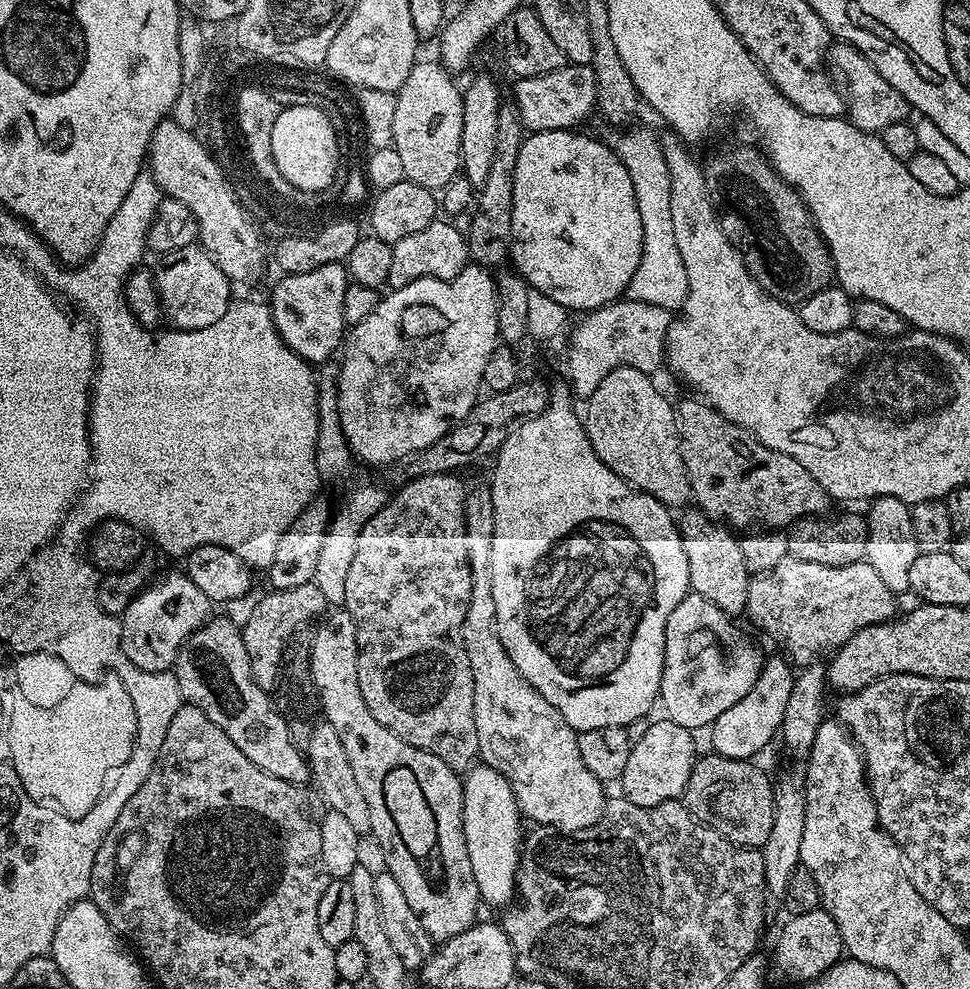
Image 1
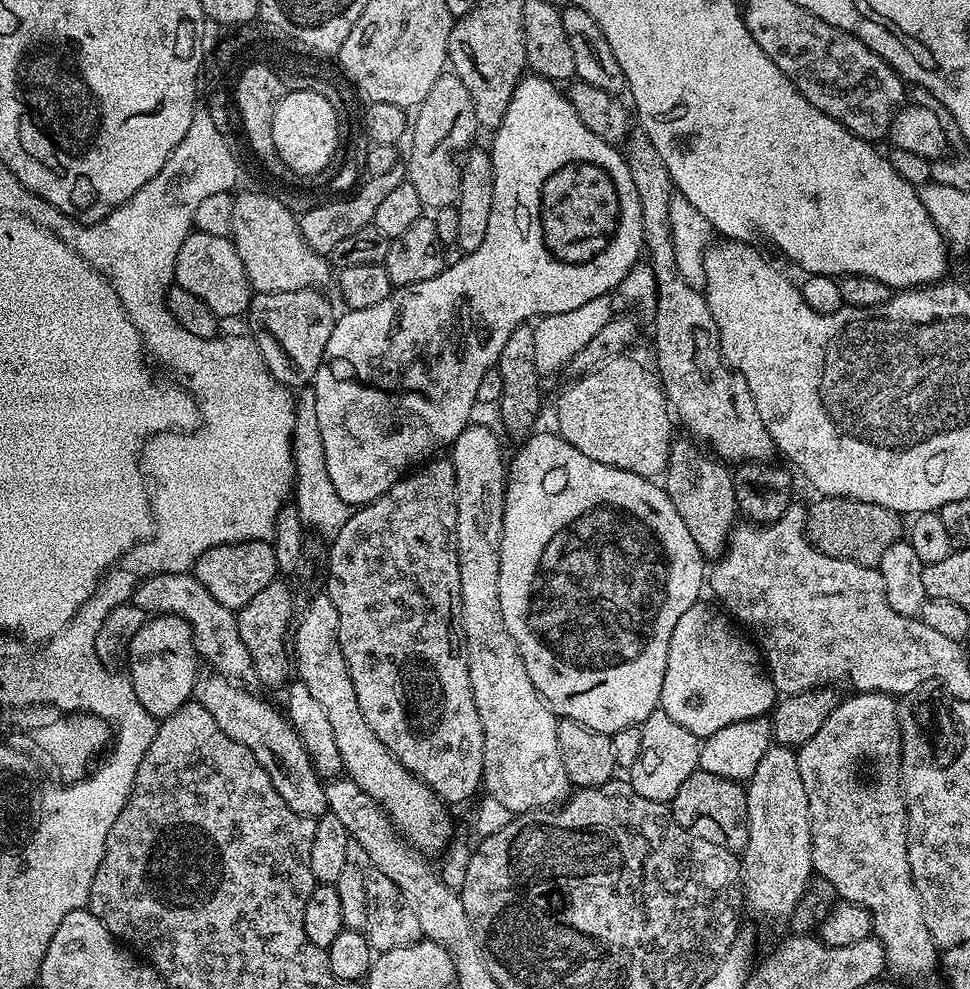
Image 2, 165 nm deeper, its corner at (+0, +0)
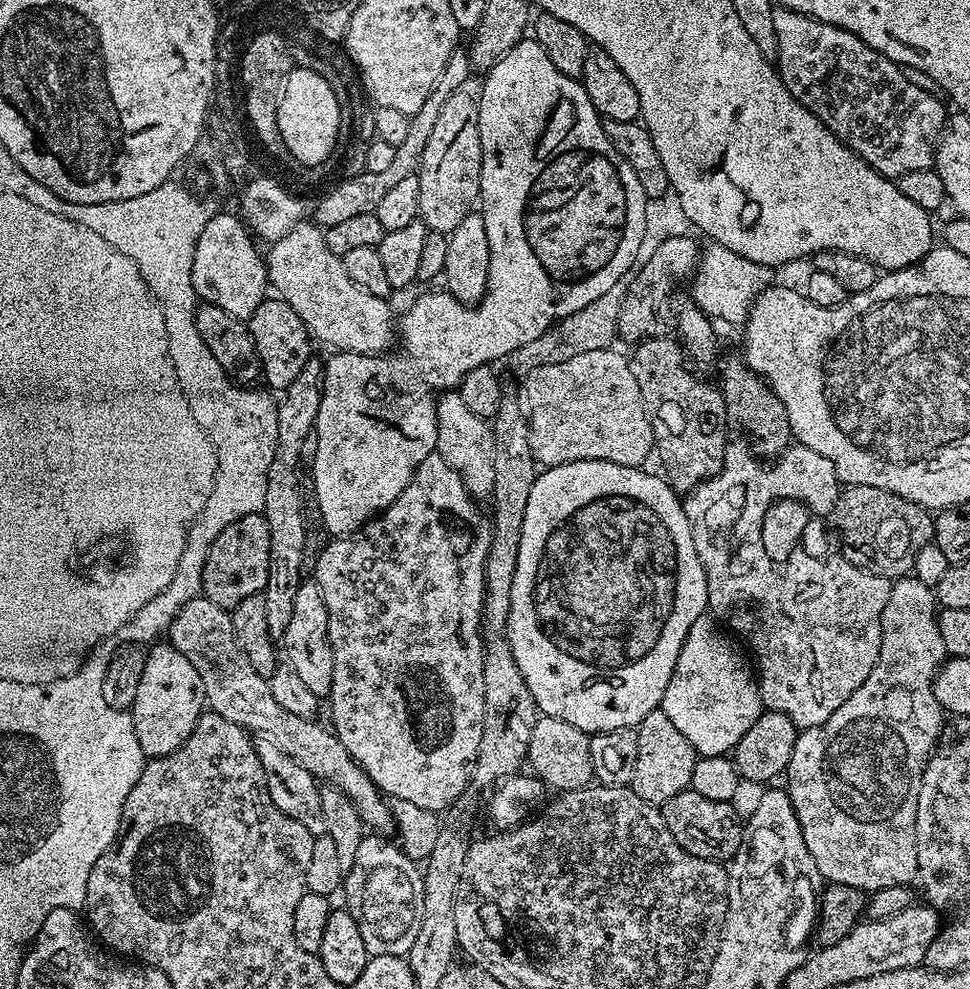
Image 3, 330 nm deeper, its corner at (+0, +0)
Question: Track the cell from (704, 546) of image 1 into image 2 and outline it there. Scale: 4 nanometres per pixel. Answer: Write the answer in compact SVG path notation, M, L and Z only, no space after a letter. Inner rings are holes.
M683 439L673 443L668 455L668 467L662 477L662 487L670 502L674 502L674 510L678 510L682 522L686 522L686 530L690 530L690 538L694 538L701 554L706 558L719 558L724 555L728 537L732 535L738 520L732 472L729 465L711 451L691 439Z

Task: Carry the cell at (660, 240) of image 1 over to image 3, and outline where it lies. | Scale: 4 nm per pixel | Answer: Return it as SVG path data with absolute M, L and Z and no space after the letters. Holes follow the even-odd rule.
M708 242L703 245L696 261L696 271L690 280L690 295L696 301L696 307L713 321L725 320L740 326L747 320L757 296L773 283L772 272L767 264L755 264L750 258L742 258L742 254L734 254L734 250L726 250L726 246Z

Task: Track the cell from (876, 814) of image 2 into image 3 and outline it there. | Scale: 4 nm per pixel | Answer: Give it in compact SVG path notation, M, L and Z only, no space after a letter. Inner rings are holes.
M909 574L892 580L892 589L890 590L890 598L886 598L886 610L882 610L882 646L878 650L878 662L874 662L874 670L870 670L870 678L866 678L866 682L862 682L862 686L858 690L854 690L854 694L850 694L850 698L846 698L846 702L842 702L842 706L838 706L838 710L834 710L834 714L830 714L830 718L826 718L826 722L822 722L813 728L803 729L797 735L796 745L794 746L794 754L790 754L790 762L786 773L786 791L790 802L794 806L794 810L798 814L798 822L802 826L802 838L806 838L806 848L810 850L810 856L814 858L814 862L818 866L821 877L828 884L845 884L846 886L854 886L860 888L865 894L871 894L880 891L886 887L911 885L918 876L918 850L916 849L916 815L918 814L918 786L922 786L922 774L926 770L928 760L934 755L936 745L940 743L940 731L943 730L946 723L946 713L940 707L940 698L934 687L941 664L946 659L946 651L942 640L942 634L939 633L939 622L937 620L938 605L933 589L926 582L922 582L915 574Z

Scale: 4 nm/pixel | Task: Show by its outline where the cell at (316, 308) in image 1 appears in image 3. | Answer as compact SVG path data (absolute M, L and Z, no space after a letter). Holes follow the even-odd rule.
M279 298L264 299L246 323L258 350L263 383L268 383L269 389L288 388L290 382L294 382L294 378L302 374L302 366L306 366L306 362L314 356L314 344L309 337L308 327L304 325L302 318L298 318L298 314L294 314L288 303Z

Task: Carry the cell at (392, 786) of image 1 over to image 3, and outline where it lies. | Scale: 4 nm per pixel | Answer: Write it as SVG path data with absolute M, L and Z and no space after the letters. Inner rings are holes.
M304 578L295 595L294 614L282 637L282 652L286 662L294 666L294 671L302 677L302 682L318 697L327 698L332 689L334 678L334 654L328 637L328 615L326 614L326 598L322 598L322 590L315 578Z

